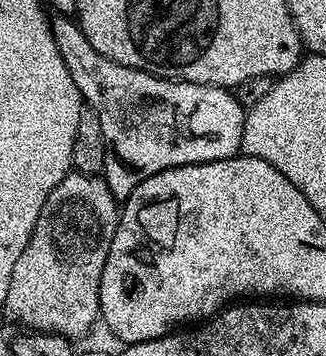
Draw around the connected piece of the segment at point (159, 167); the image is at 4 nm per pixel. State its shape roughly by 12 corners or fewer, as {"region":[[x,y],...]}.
{"region":[[70,16],[56,52],[100,120],[124,200],[177,166],[233,158],[233,89],[116,64]]}

